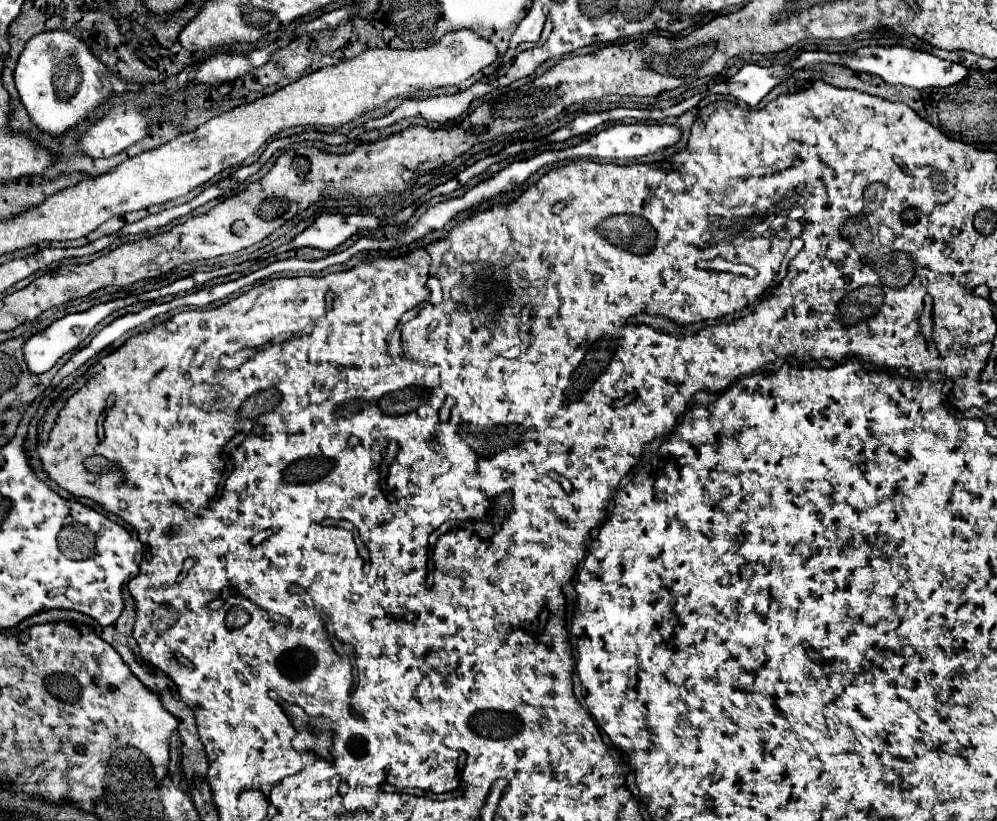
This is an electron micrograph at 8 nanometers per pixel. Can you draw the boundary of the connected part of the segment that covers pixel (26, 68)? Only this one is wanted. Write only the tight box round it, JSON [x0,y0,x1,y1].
[15,30,113,136]

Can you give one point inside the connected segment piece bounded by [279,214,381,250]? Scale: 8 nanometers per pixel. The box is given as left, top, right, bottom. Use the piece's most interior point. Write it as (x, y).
(327, 232)

